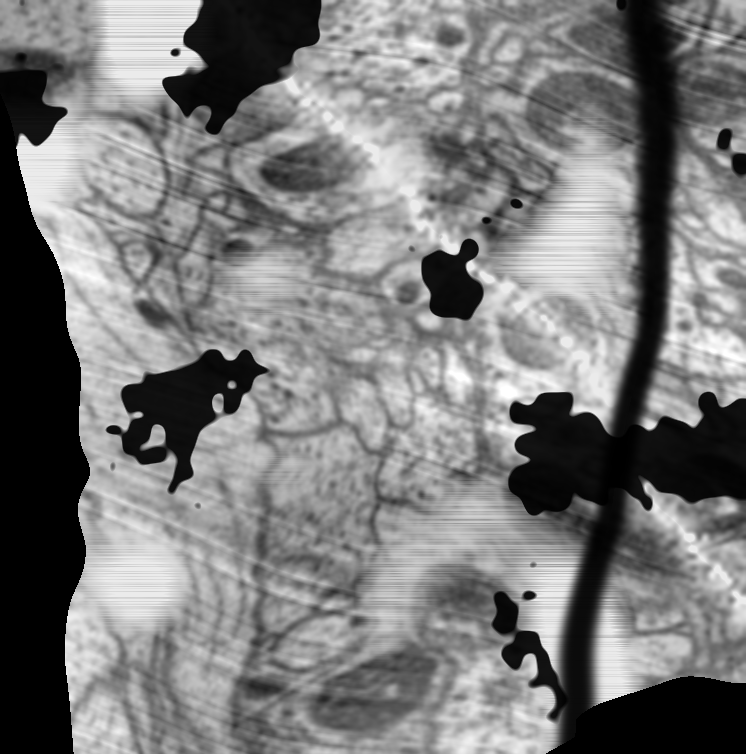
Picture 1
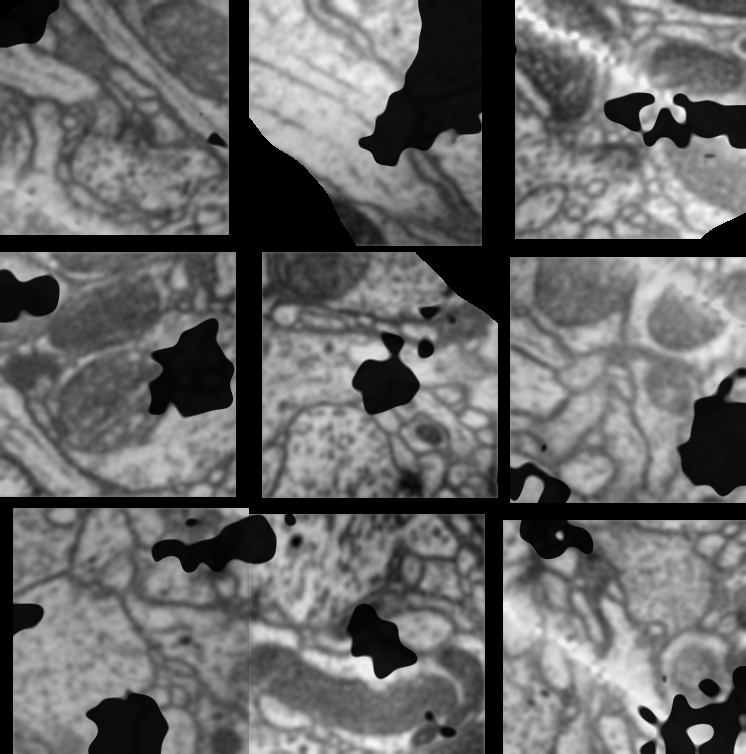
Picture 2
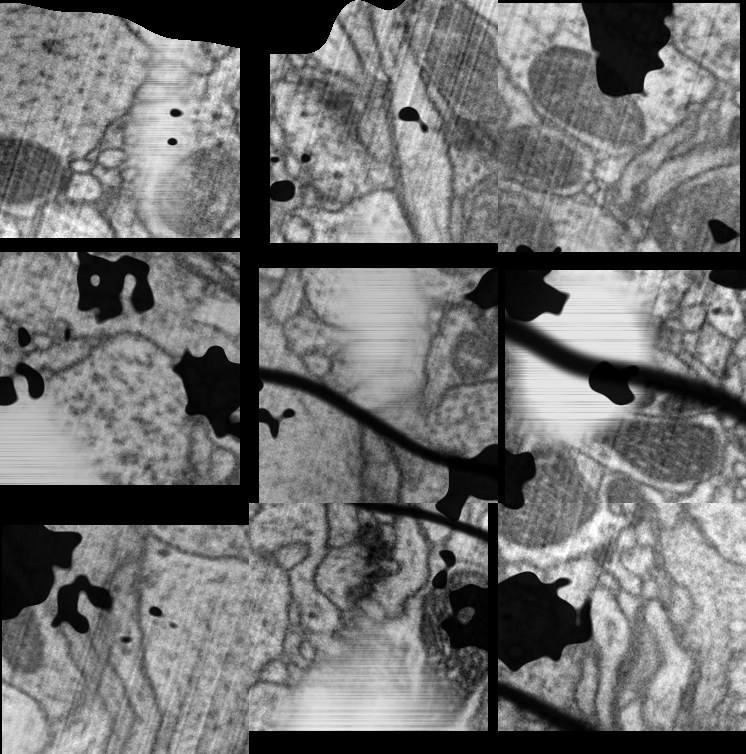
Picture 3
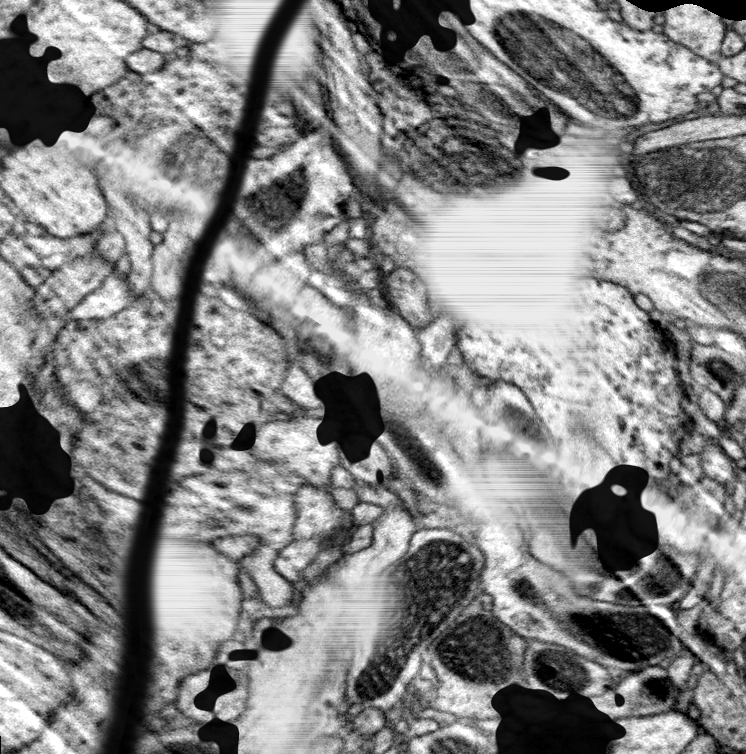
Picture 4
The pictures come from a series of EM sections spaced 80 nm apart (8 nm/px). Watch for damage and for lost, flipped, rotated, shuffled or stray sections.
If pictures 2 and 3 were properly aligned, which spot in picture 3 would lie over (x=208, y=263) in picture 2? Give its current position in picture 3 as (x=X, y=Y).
(x=640, y=177)

